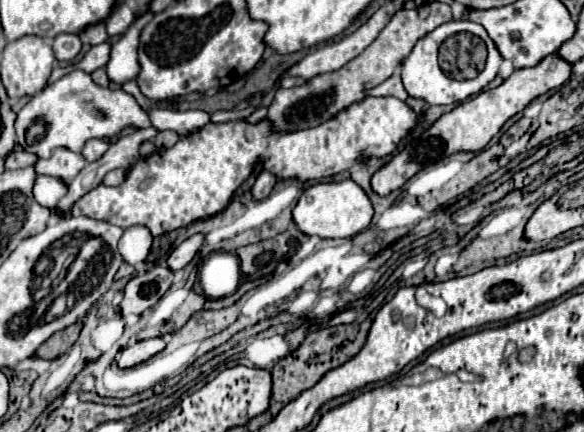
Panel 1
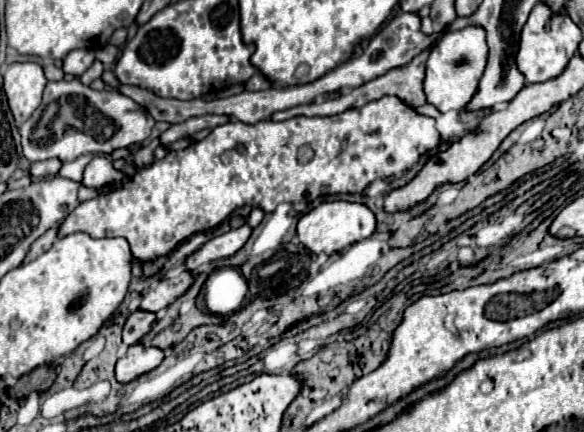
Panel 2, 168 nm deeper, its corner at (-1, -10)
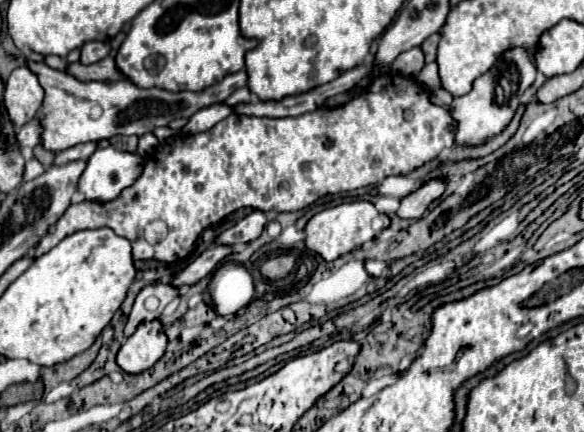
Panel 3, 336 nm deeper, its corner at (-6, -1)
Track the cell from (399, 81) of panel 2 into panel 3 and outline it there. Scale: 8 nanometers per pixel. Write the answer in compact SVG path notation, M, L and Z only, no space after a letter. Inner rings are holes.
M513 47L507 49L499 61L481 77L475 79L473 89L463 95L463 97L455 97L449 111L453 115L453 119L459 123L457 129L457 143L469 143L469 145L477 145L477 143L485 143L489 137L501 133L507 123L511 121L519 97L533 85L537 75L535 63L531 61L531 55L527 49L523 47Z

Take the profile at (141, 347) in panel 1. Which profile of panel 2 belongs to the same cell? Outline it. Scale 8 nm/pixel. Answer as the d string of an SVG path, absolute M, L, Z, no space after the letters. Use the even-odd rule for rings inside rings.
M132 344L128 348L128 354L116 362L116 380L122 384L132 382L138 376L160 366L162 360L164 360L164 352L160 348Z

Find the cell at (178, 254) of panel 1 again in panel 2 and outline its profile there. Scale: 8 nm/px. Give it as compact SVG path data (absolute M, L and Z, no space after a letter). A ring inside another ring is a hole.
M248 224L240 226L238 230L230 230L222 236L216 236L212 240L208 240L200 250L196 250L188 260L186 266L188 270L196 270L202 264L210 264L212 260L220 260L220 258L230 258L234 256L250 238L252 228Z

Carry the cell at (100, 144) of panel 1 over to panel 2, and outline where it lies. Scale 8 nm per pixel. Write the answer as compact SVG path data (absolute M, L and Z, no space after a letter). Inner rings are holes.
M94 156L86 170L84 170L84 178L82 178L82 184L86 188L102 188L106 184L112 184L112 182L120 182L124 176L120 170L116 170L112 166L112 160L108 156Z

